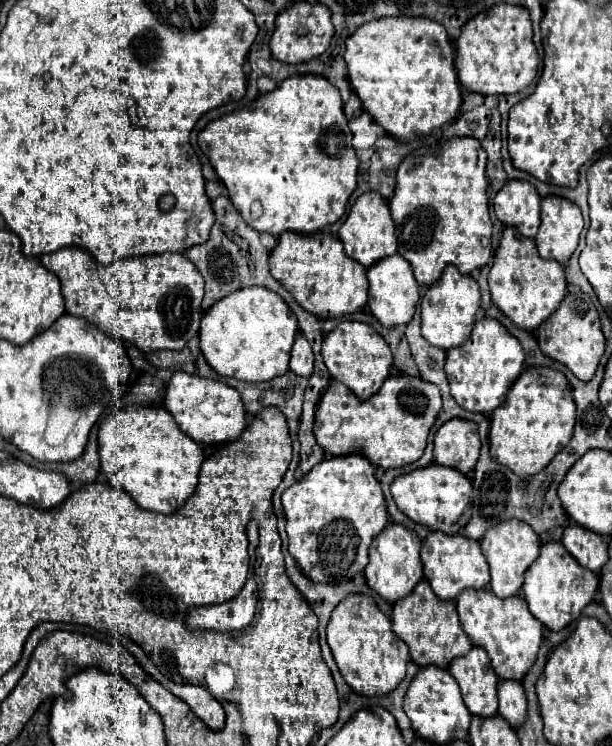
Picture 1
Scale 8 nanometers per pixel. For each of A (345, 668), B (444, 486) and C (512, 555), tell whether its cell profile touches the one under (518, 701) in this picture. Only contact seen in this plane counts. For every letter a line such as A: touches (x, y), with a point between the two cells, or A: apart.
A: apart
B: apart
C: apart

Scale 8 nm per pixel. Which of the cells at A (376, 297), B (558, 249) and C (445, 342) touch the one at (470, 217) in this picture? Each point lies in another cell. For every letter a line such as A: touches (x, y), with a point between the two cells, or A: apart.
A: touches (411, 268)
B: apart
C: touches (444, 270)

